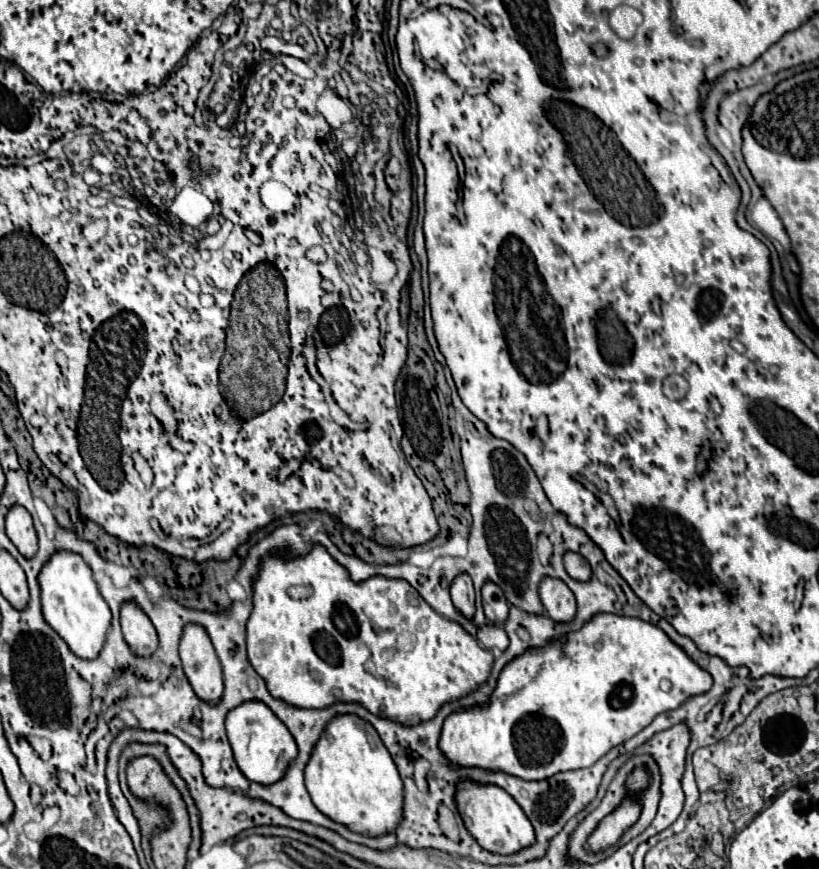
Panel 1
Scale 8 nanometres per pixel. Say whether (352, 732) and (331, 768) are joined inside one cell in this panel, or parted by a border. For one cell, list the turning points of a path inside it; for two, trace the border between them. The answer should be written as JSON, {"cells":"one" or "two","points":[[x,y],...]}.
{"cells":"one","points":[[343,753]]}

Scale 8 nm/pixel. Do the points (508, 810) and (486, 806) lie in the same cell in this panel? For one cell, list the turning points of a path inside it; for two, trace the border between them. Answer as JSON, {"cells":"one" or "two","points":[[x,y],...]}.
{"cells":"one","points":[[497,809]]}

